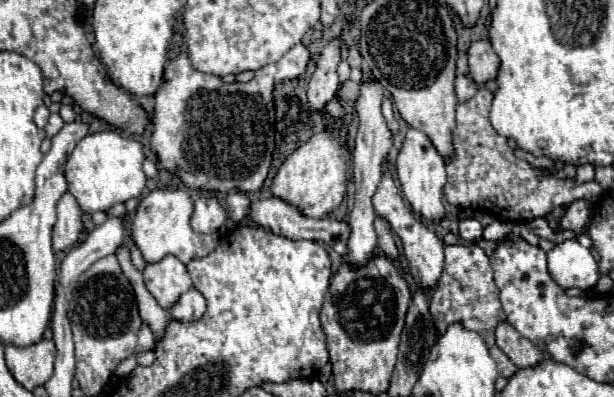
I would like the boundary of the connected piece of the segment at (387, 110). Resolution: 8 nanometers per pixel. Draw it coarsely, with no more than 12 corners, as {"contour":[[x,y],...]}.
{"contour":[[388,95],[382,103],[382,113],[392,133],[398,133],[392,101]]}

